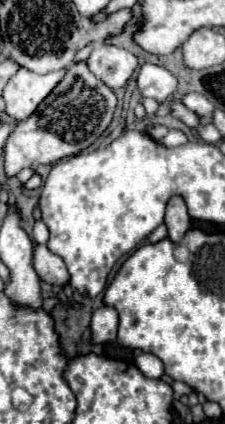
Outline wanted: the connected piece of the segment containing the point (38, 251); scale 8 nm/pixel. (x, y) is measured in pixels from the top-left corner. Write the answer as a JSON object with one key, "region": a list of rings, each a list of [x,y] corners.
{"region":[[[37,245],[33,251],[33,265],[41,281],[61,287],[69,281],[69,273],[65,263],[61,263],[59,255],[53,255],[45,245]]]}

